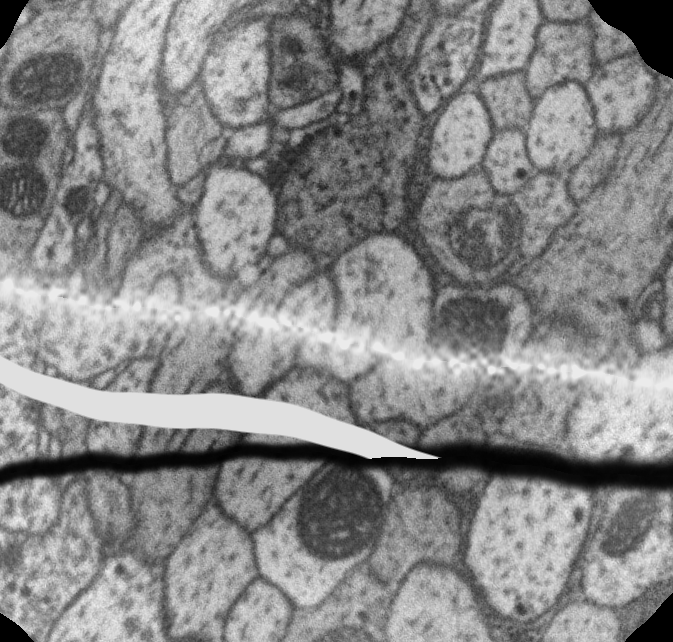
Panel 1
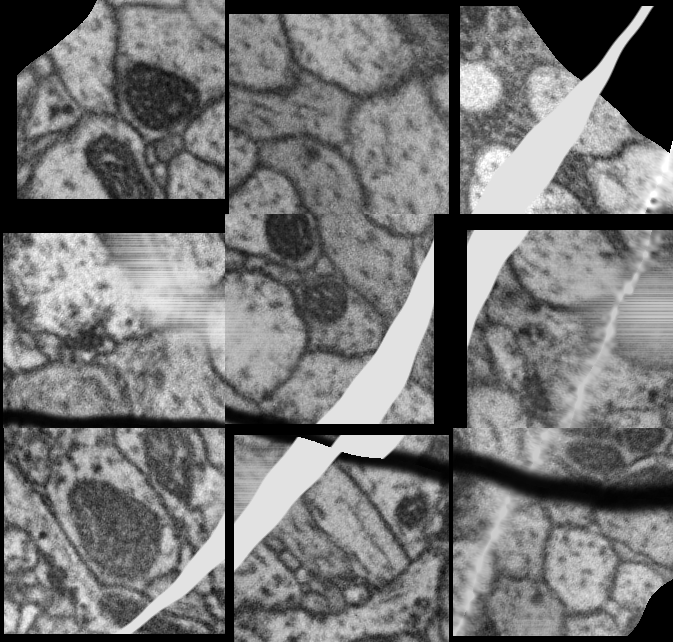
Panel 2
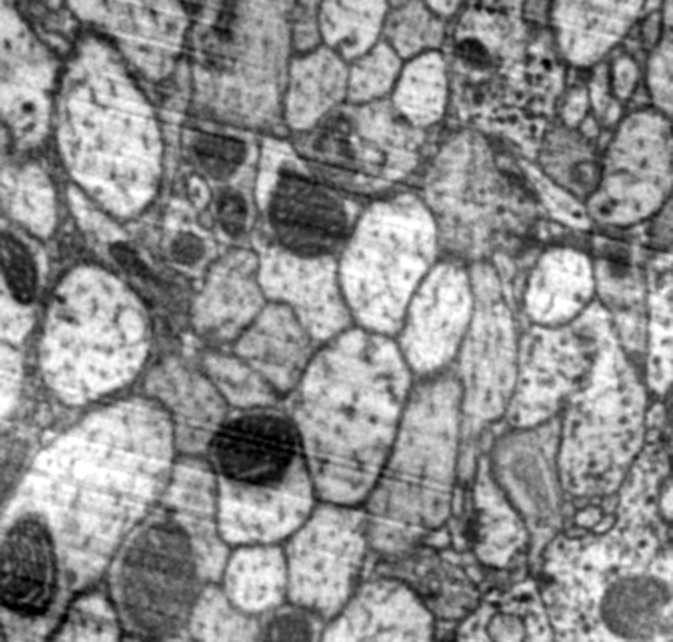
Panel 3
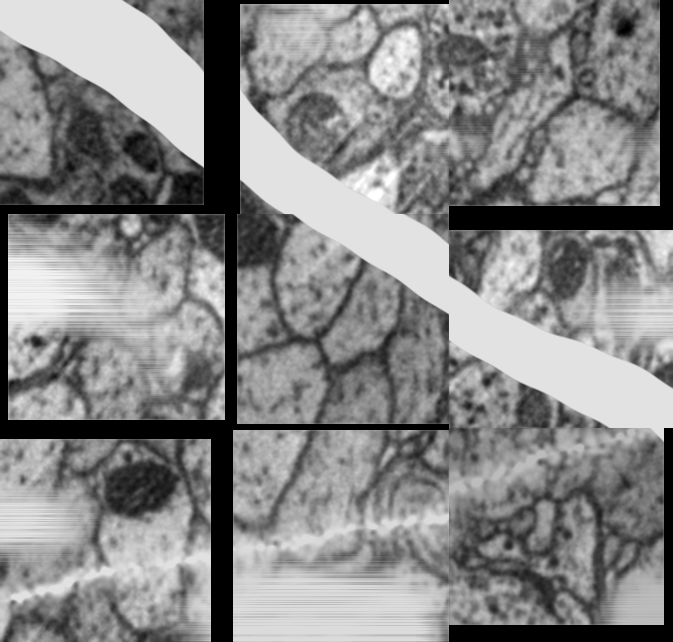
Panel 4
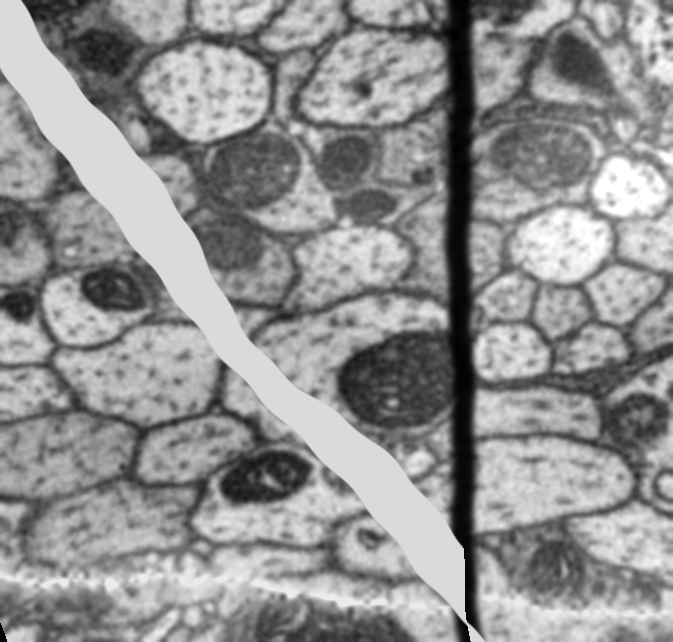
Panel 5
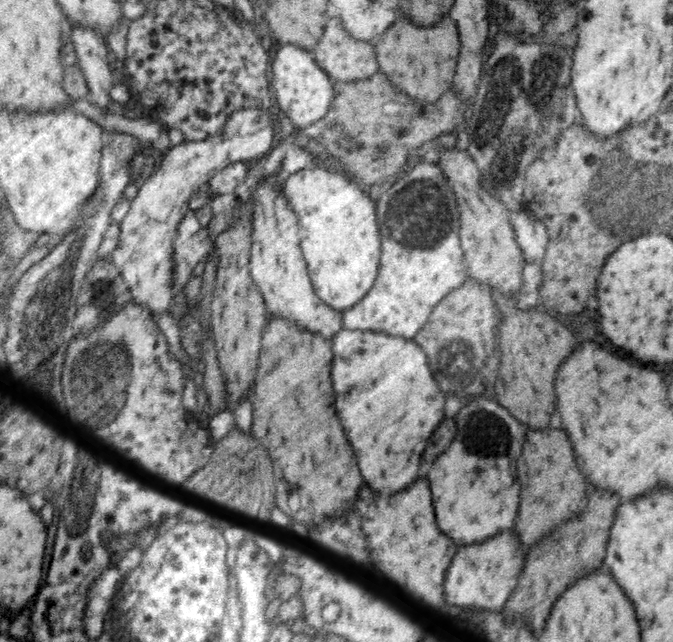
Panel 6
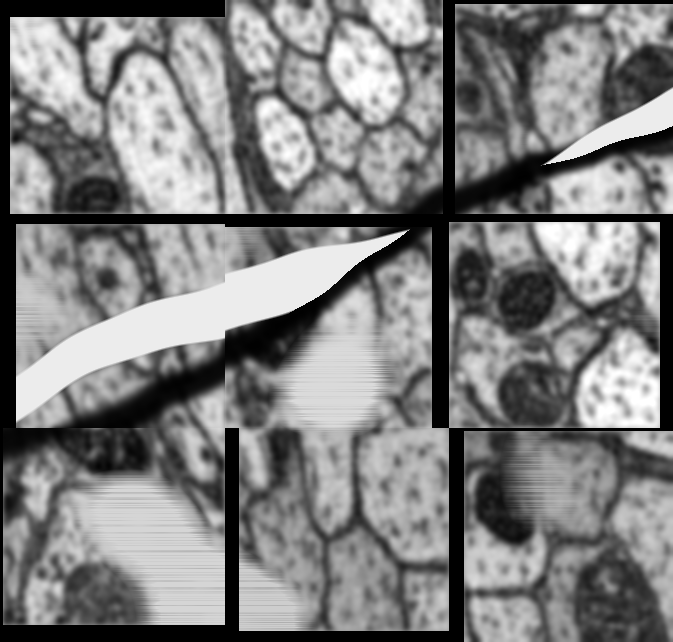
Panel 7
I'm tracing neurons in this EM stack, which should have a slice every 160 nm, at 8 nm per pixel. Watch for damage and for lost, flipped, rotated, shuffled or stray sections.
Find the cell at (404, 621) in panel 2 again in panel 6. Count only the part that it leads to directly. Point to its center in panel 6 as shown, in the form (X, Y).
(143, 254)

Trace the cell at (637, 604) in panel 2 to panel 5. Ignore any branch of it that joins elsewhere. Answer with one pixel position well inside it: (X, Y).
(631, 188)

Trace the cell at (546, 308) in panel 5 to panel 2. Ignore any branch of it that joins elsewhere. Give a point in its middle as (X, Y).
(524, 614)

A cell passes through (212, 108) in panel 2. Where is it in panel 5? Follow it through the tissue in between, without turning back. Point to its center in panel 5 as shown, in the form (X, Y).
(3, 326)

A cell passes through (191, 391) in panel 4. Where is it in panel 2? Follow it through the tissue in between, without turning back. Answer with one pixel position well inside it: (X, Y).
(340, 321)

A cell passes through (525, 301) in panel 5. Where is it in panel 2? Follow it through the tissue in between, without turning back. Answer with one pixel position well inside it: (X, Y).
(520, 539)

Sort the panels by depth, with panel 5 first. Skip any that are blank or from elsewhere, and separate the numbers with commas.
5, 7, 1, 3, 4, 6, 2

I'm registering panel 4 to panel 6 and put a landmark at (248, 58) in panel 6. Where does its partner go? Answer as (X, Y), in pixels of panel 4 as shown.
(442, 25)

